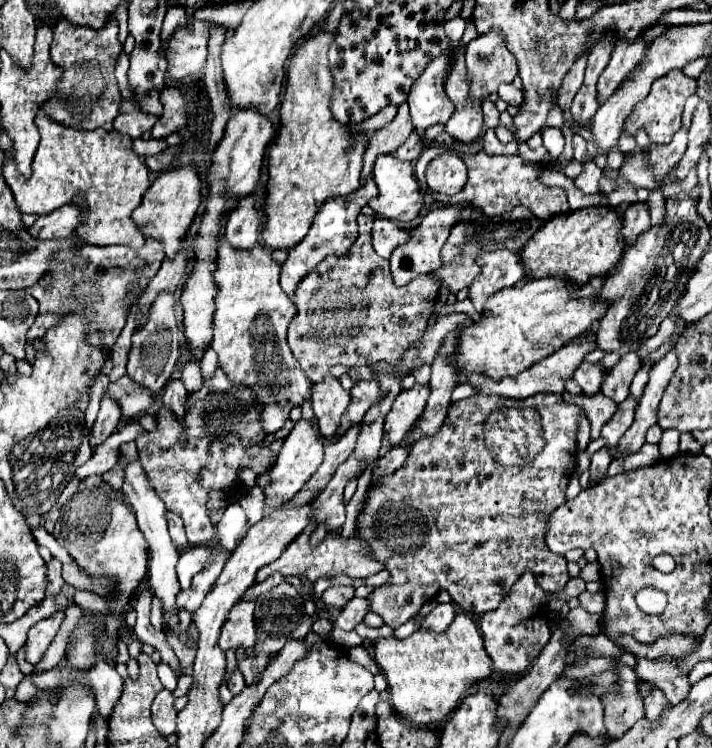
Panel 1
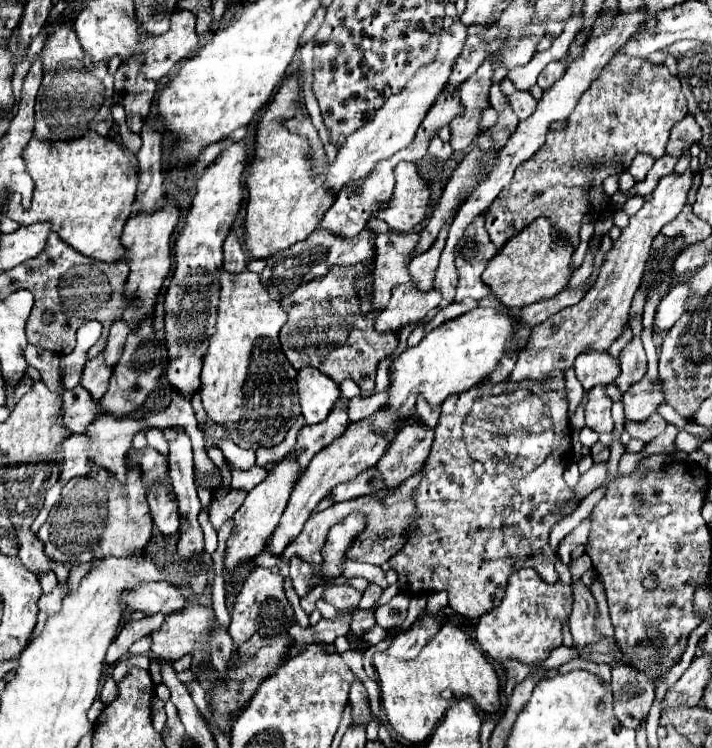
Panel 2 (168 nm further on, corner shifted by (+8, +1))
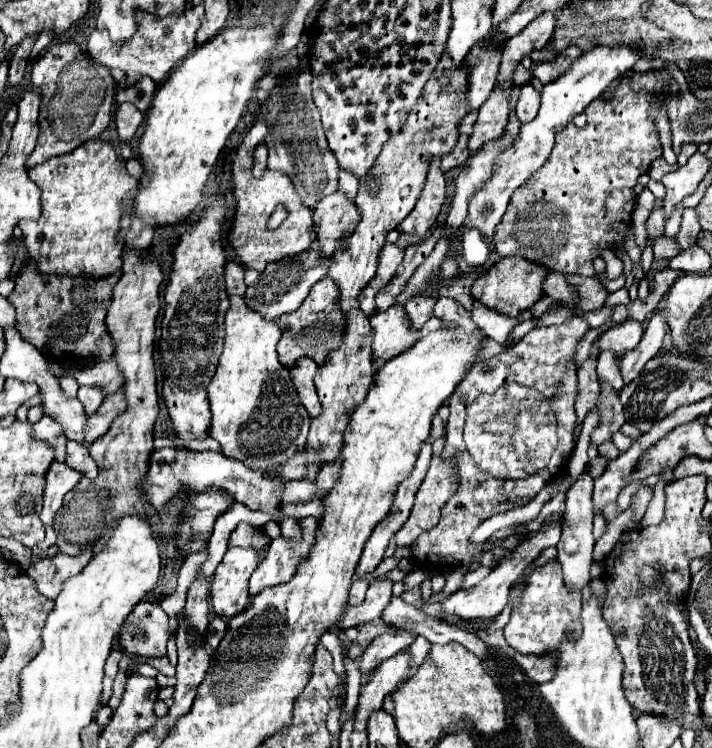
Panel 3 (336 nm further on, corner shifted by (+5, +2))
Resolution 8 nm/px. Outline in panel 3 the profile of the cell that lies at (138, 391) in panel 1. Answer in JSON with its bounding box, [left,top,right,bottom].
[34,416,66,462]

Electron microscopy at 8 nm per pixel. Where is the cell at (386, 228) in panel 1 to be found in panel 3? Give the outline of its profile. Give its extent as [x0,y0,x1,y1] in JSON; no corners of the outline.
[246,240,332,320]

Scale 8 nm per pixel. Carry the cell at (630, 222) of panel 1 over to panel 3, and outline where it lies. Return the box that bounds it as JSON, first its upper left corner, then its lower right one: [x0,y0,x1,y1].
[470,306,522,344]

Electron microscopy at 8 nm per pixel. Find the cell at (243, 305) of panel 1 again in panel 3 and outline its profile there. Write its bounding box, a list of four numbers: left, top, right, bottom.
[206,296,310,470]

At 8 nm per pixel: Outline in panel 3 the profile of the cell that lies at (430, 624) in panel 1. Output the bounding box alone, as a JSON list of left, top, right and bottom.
[354,650,412,732]

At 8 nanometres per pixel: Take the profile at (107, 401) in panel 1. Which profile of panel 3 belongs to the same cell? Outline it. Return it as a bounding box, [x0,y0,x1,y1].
[40,462,82,524]

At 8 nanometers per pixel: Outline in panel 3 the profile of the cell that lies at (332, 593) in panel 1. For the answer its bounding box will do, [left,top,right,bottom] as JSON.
[348,580,368,606]

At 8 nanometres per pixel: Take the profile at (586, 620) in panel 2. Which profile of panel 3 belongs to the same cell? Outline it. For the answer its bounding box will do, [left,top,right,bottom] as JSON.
[558,478,594,592]

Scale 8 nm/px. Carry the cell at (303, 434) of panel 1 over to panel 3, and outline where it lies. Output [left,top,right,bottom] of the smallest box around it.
[210,546,268,616]

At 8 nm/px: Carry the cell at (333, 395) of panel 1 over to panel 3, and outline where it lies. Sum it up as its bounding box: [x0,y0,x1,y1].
[290,358,322,418]

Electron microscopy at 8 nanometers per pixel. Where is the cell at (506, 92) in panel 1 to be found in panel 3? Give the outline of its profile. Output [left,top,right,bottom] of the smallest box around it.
[516,84,540,124]

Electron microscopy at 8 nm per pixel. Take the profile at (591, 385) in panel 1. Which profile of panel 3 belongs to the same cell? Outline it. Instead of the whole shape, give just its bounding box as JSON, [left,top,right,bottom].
[598,320,644,358]

